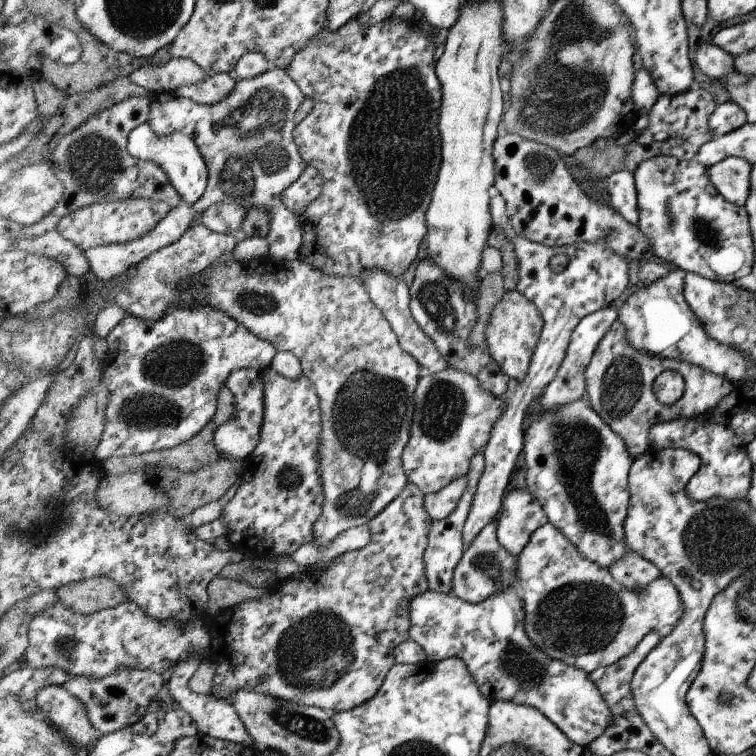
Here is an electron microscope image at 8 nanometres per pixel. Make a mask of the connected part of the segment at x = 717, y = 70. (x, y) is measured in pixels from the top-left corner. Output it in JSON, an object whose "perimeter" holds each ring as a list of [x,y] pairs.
{"perimeter":[[[711,41],[700,43],[697,50],[694,50],[694,62],[711,80],[720,81],[726,74],[735,70],[732,55]]]}

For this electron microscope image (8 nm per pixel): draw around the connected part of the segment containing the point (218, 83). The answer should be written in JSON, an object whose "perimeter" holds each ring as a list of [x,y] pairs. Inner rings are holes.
{"perimeter":[[[228,72],[216,76],[208,76],[206,82],[184,86],[184,88],[180,88],[176,93],[184,98],[188,97],[196,100],[198,104],[212,106],[212,104],[218,104],[218,102],[228,98],[236,83],[237,81],[232,79]]]}

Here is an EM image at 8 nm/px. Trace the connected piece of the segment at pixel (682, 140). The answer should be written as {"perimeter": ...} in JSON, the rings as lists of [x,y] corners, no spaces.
{"perimeter":[[[697,86],[681,95],[660,96],[654,104],[654,114],[658,114],[658,140],[650,144],[642,144],[637,141],[637,134],[633,134],[633,142],[625,145],[626,170],[634,173],[641,162],[658,155],[674,156],[678,160],[692,160],[698,154],[700,146],[710,142],[713,135],[708,128],[708,118],[716,108],[716,102],[712,93],[704,87]]]}

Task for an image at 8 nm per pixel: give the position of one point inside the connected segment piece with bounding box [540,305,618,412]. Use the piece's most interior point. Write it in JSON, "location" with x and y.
{"location":[569,385]}

